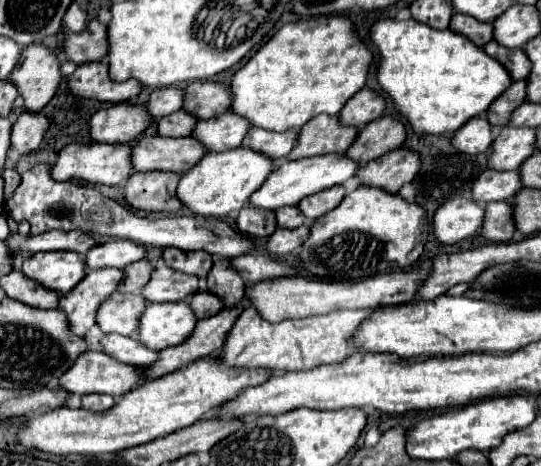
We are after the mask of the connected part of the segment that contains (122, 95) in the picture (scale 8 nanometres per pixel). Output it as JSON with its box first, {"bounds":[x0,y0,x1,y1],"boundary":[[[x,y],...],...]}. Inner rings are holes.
{"bounds":[66,63,140,103],"boundary":[[[106,63],[80,65],[68,77],[66,85],[68,85],[68,91],[76,99],[96,99],[96,101],[104,101],[104,103],[128,101],[140,93],[140,85],[134,79],[130,79],[126,83],[110,81]]]}

